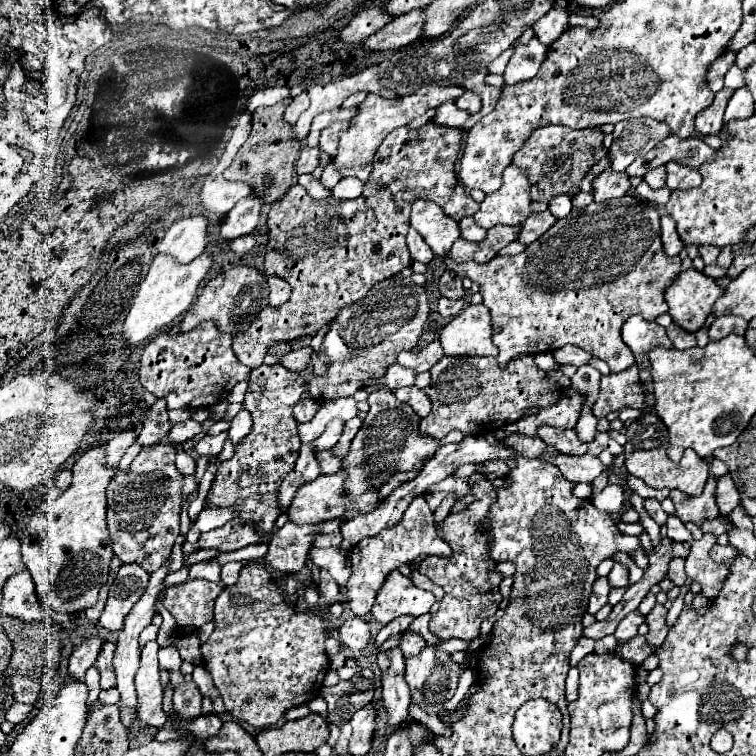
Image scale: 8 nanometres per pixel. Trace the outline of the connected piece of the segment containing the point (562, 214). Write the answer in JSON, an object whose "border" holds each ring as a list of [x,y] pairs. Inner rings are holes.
{"border":[[[559,196],[549,202],[549,210],[553,210],[553,216],[559,216],[559,218],[567,218],[571,208],[573,208],[573,204],[571,204],[569,196]]]}

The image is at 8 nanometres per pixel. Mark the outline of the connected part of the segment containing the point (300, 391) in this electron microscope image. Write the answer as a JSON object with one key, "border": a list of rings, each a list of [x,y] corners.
{"border":[[[261,364],[251,372],[243,408],[253,416],[253,430],[243,440],[243,444],[235,448],[235,456],[219,464],[207,504],[213,500],[213,508],[237,508],[237,516],[249,516],[249,520],[257,520],[257,528],[261,528],[261,532],[275,530],[275,520],[281,514],[277,504],[279,486],[283,478],[293,472],[297,448],[301,446],[297,422],[293,420],[293,406],[305,396],[305,392],[305,378],[297,372],[289,372],[283,366]]]}

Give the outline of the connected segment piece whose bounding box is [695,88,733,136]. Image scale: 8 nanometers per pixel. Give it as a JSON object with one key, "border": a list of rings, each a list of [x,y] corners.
{"border":[[[723,88],[721,92],[715,94],[713,104],[697,114],[695,128],[697,128],[697,132],[701,136],[719,134],[719,130],[723,126],[723,114],[725,114],[725,108],[727,108],[727,102],[729,102],[731,96],[733,96],[733,90],[731,88]]]}

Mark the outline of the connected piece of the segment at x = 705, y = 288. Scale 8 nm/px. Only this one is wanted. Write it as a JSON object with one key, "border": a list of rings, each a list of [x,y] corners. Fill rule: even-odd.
{"border":[[[689,268],[681,272],[675,284],[667,288],[665,300],[669,304],[673,322],[687,332],[697,332],[713,312],[713,304],[721,294],[723,288],[715,282],[715,278]]]}

